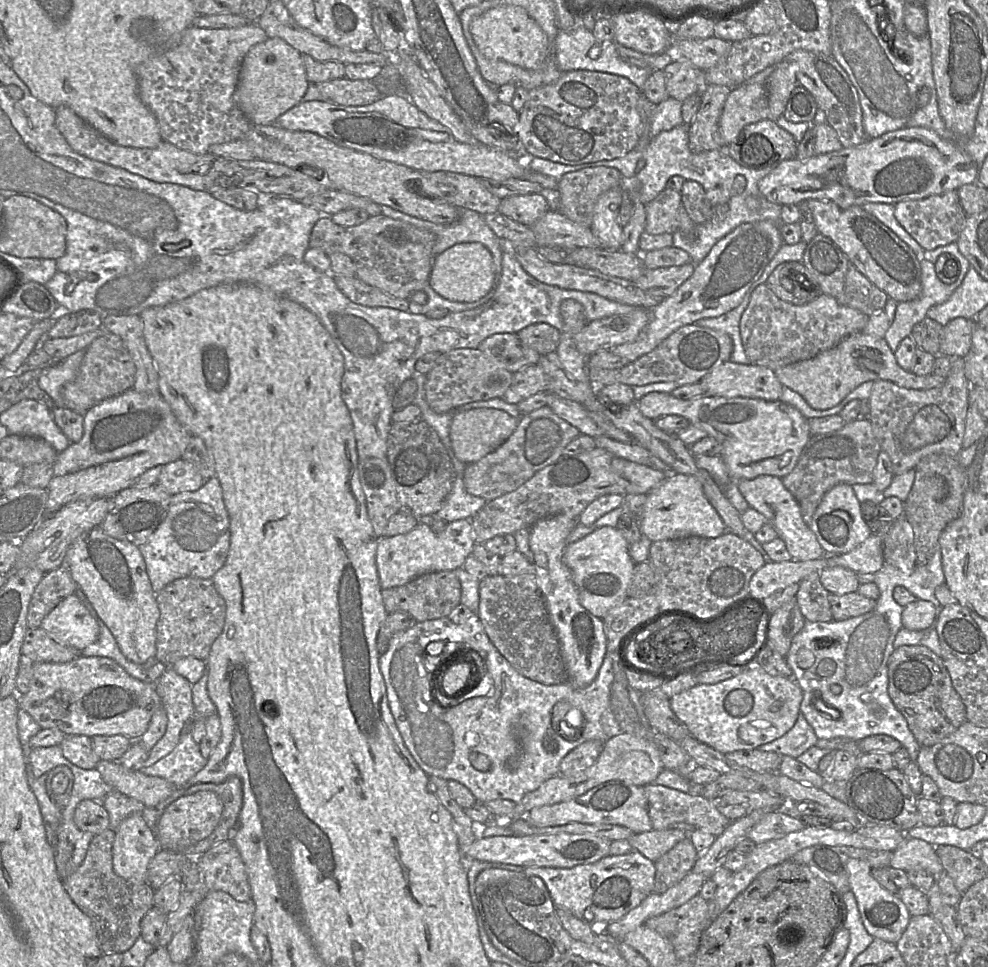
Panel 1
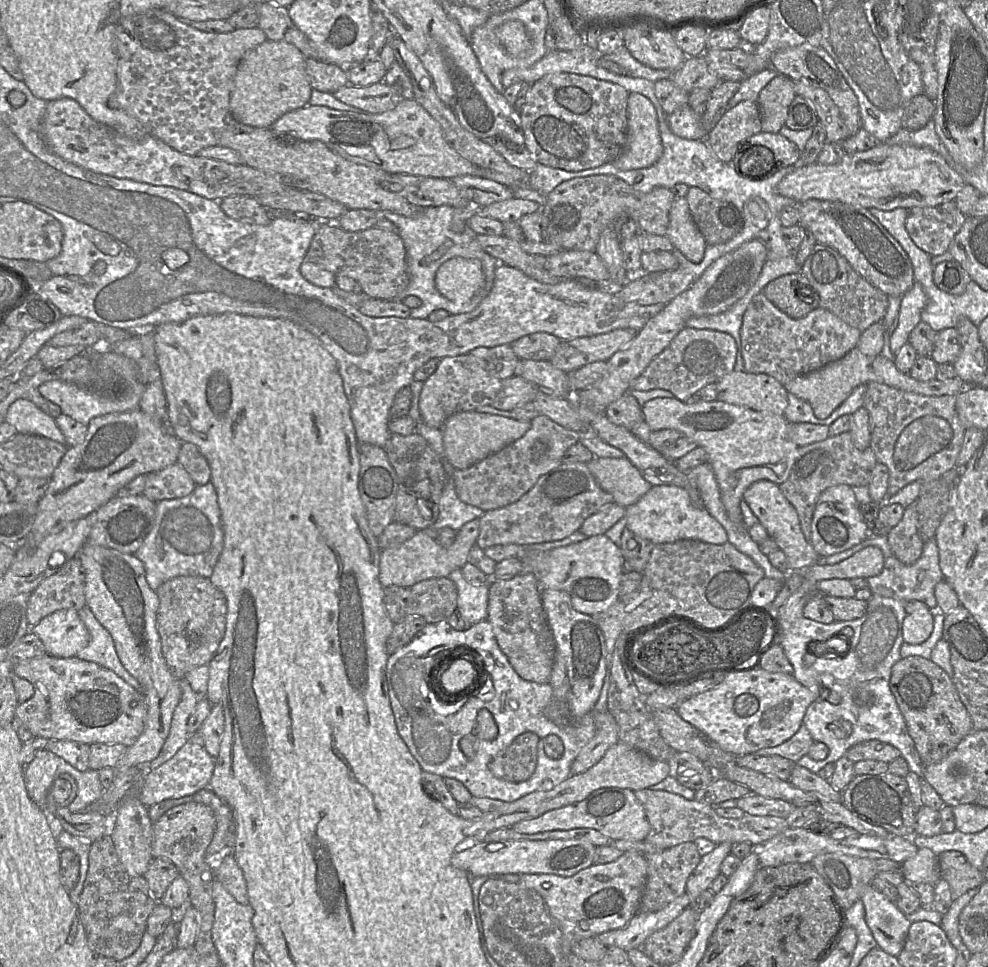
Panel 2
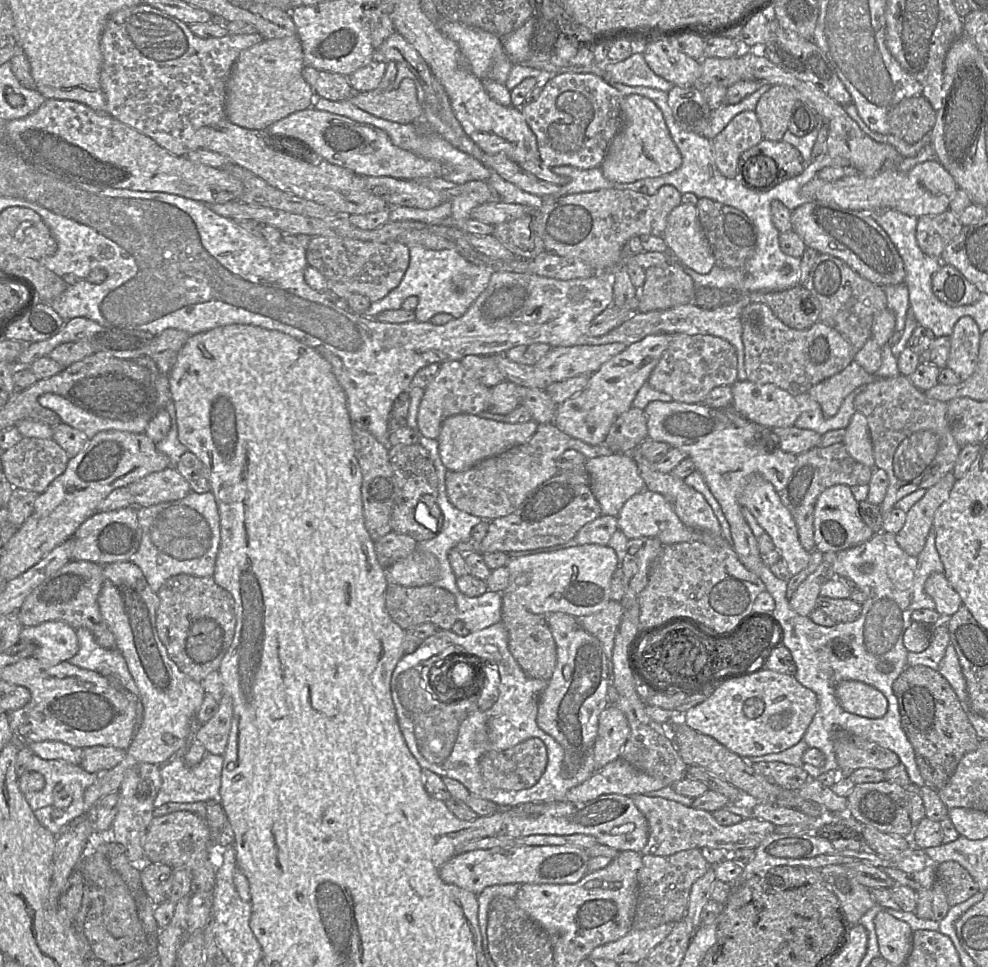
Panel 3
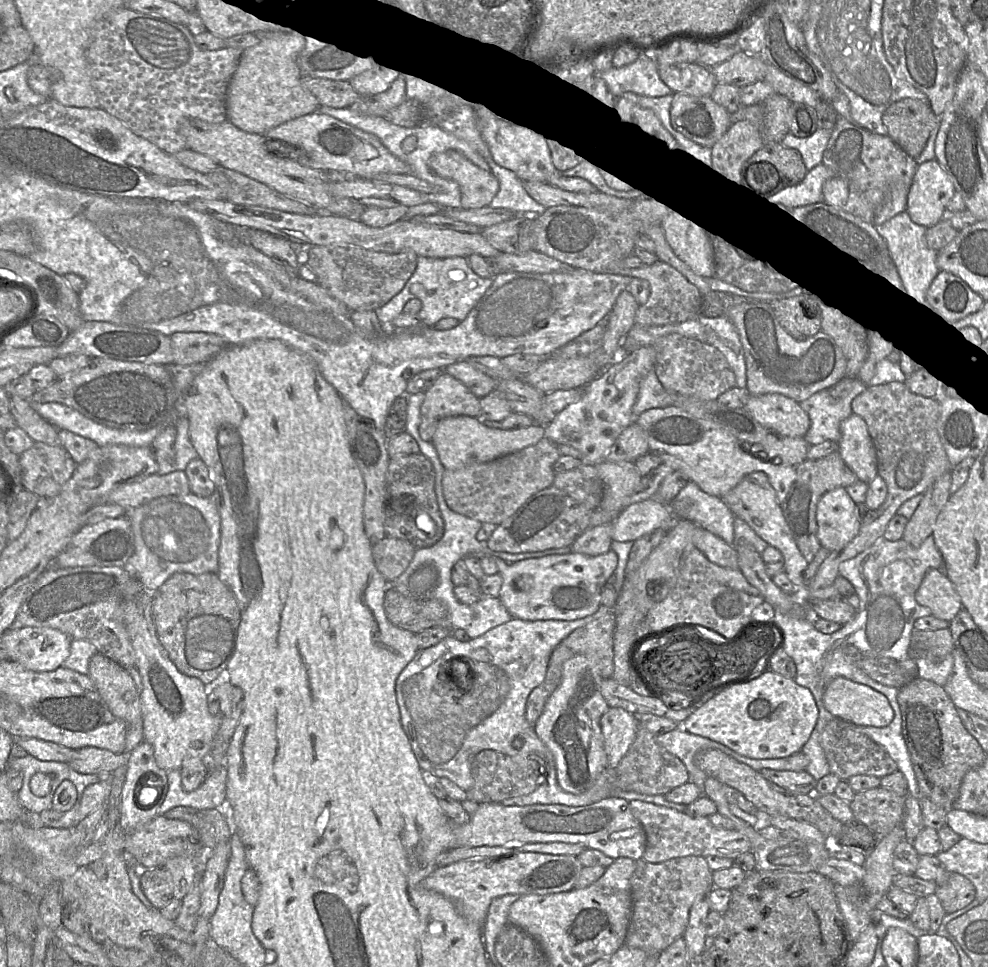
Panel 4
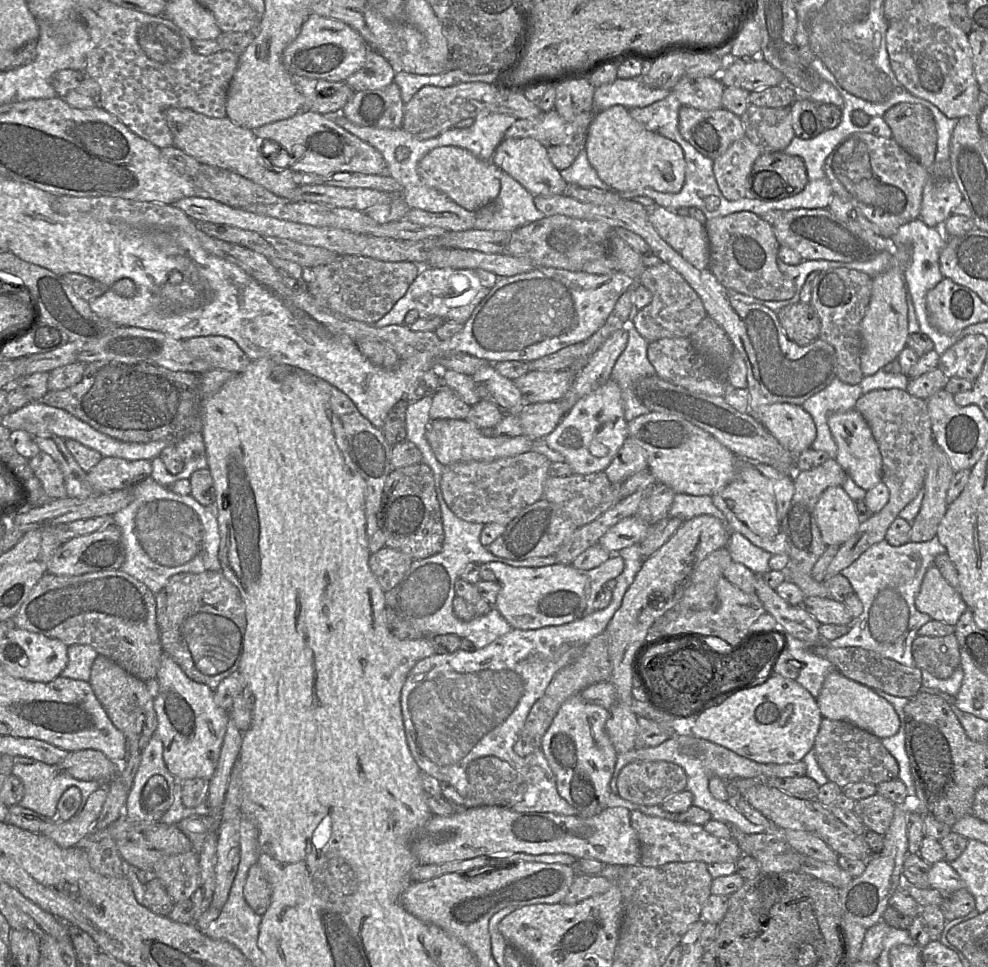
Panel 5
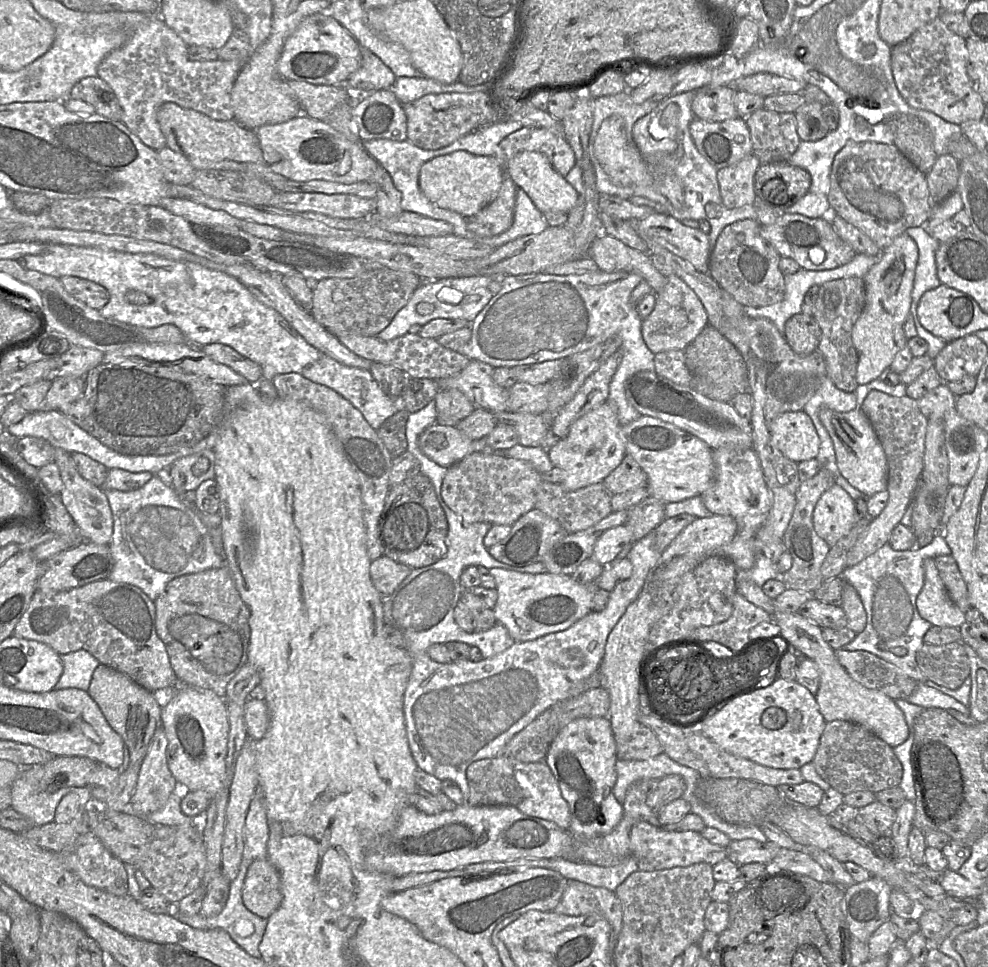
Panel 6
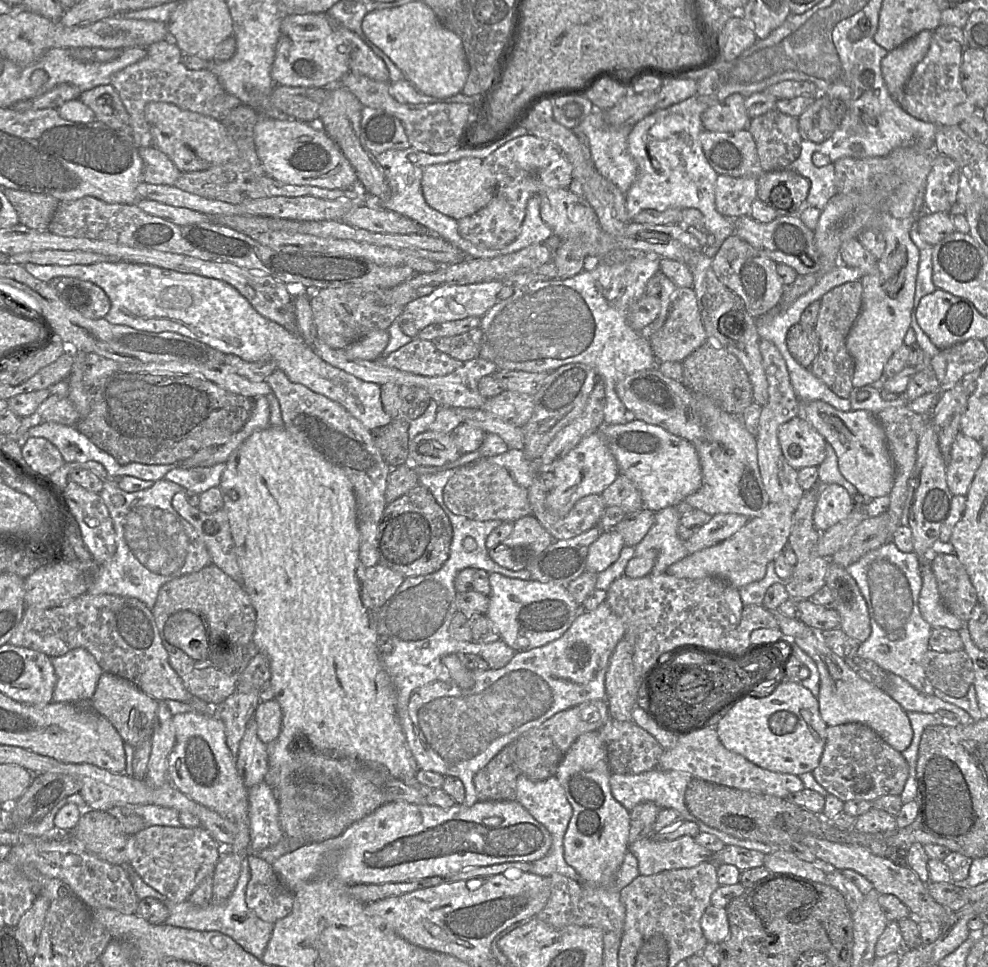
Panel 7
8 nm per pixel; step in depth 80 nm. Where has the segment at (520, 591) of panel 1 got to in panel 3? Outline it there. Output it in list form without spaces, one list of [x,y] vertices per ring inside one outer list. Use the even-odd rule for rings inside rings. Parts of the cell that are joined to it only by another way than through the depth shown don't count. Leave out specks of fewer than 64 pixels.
[[[504,591],[501,598],[501,623],[508,633],[511,654],[528,677],[548,681],[556,665],[556,645],[546,617],[530,612],[514,594]]]

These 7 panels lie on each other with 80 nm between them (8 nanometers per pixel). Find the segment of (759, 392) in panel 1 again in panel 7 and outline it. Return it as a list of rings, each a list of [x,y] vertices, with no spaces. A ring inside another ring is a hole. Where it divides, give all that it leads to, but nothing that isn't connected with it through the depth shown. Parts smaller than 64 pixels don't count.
[[[799,416],[779,427],[778,441],[787,463],[797,471],[805,467],[819,467],[825,459],[825,439]]]

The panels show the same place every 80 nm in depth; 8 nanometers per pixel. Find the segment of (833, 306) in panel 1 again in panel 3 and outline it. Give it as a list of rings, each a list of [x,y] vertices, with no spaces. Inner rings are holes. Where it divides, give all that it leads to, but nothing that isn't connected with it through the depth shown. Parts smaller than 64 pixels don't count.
[[[762,303],[746,306],[741,323],[747,380],[757,384],[774,384],[793,397],[807,393],[812,386],[841,372],[856,354],[839,332],[819,320],[808,329],[792,329]]]

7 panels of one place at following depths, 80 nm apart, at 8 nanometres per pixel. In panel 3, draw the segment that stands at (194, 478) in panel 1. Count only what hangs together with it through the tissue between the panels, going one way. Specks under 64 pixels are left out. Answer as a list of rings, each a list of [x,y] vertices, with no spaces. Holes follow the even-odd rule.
[[[173,466],[150,473],[127,487],[134,499],[135,507],[148,507],[178,500],[191,491],[188,481]]]

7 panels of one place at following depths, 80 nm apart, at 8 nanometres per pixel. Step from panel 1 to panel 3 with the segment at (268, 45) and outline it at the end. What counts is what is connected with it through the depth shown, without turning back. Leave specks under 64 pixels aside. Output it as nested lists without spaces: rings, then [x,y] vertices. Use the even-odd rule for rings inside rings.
[[[297,35],[263,39],[242,51],[227,80],[227,120],[242,128],[265,130],[294,112],[312,107],[316,94],[303,78],[304,67],[305,60]]]

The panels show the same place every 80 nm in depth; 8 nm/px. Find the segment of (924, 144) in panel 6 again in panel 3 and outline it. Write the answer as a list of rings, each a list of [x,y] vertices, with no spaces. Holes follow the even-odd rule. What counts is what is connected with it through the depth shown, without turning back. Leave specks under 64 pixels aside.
[[[923,95],[902,100],[888,113],[890,134],[910,144],[930,136],[935,121],[936,111]]]

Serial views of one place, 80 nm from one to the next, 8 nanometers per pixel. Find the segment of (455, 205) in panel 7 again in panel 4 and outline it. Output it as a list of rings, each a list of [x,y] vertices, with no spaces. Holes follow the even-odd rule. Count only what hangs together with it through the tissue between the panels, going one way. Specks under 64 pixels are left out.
[[[456,150],[434,153],[428,166],[438,176],[459,185],[464,209],[489,205],[499,190],[499,181],[491,171],[481,169]]]

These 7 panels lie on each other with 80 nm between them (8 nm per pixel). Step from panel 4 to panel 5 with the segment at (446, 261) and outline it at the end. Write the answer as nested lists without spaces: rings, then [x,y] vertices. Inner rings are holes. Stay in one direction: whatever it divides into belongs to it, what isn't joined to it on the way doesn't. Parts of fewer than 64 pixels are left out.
[[[420,266],[417,277],[411,283],[405,295],[375,325],[377,327],[386,327],[394,324],[404,324],[405,315],[412,309],[419,312],[419,318],[437,316],[445,321],[464,324],[489,290],[481,283],[473,270]]]

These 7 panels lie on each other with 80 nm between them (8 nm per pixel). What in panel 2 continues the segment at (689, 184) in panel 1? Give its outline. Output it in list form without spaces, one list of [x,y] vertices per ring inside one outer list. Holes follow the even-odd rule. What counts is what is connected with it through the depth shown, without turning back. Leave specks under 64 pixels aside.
[[[689,187],[686,200],[707,244],[726,243],[742,231],[744,219],[734,205],[711,198],[697,187]]]

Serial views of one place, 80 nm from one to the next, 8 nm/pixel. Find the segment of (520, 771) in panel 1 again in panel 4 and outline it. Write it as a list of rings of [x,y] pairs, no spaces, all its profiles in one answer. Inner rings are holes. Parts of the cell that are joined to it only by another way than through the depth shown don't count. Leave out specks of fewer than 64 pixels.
[[[593,614],[572,621],[528,621],[511,617],[508,622],[466,642],[461,642],[450,634],[438,644],[420,650],[399,674],[395,694],[402,728],[421,770],[430,772],[438,778],[447,778],[466,792],[473,786],[472,761],[481,751],[492,750],[508,756],[530,752],[545,762],[545,772],[540,774],[540,780],[532,793],[506,799],[500,803],[501,805],[561,804],[573,807],[586,805],[585,800],[580,800],[580,794],[568,793],[558,784],[554,757],[536,734],[535,727],[527,721],[526,704],[530,693],[545,680],[554,649],[573,631],[592,620],[594,620]],[[517,738],[523,741],[520,749],[513,747],[513,742]]]

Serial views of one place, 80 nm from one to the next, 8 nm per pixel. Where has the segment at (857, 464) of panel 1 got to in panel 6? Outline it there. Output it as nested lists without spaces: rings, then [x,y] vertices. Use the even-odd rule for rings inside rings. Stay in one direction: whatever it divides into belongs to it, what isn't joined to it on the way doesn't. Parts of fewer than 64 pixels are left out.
[[[821,468],[814,477],[802,481],[796,491],[795,507],[783,537],[784,545],[792,556],[790,570],[781,575],[786,589],[798,590],[811,595],[823,582],[821,566],[830,547],[814,529],[813,511],[820,496],[834,484],[835,481],[830,472]]]

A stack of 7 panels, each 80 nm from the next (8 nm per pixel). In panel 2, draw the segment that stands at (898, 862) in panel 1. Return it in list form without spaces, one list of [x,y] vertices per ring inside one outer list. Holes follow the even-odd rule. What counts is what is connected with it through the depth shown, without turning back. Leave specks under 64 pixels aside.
[[[919,848],[915,856],[906,860],[901,868],[908,883],[935,885],[941,878],[938,856],[928,848]]]

